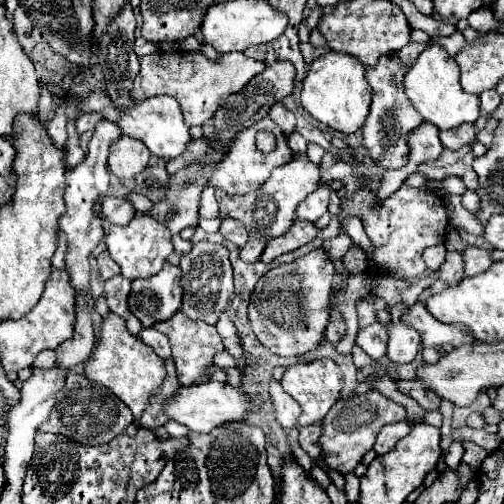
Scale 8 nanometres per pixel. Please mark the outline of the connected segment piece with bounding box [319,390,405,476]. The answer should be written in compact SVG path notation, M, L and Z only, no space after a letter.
M369 390L367 394L355 394L345 400L337 400L329 414L323 418L323 432L319 436L319 446L323 450L323 462L337 470L339 474L349 474L361 462L361 458L373 448L379 430L385 424L405 420L405 408L391 402L377 390Z

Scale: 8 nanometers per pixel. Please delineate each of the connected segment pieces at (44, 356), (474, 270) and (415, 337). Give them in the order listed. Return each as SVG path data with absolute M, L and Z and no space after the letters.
M50 349L41 351L34 360L33 367L51 368L55 364L55 352Z
M467 246L467 250L463 252L463 256L465 256L465 274L469 274L469 276L481 274L481 272L485 272L493 264L491 252L485 250L485 248Z
M395 324L395 326L387 326L389 332L389 342L387 342L387 358L393 364L407 364L413 362L415 356L419 354L421 348L421 338L419 334L405 326L405 324Z

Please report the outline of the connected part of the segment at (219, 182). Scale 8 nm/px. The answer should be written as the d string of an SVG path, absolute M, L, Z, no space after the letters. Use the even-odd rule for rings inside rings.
M263 118L263 120L259 120L257 124L253 124L251 128L241 130L241 132L231 140L227 152L223 154L223 160L215 164L213 174L211 174L207 186L205 186L203 192L201 192L199 216L201 216L201 218L215 218L215 216L217 216L219 202L217 202L217 198L215 198L215 188L221 188L221 190L227 192L229 196L233 196L233 194L249 194L249 192L253 192L253 190L257 190L257 188L261 188L261 186L265 184L265 180L271 176L271 170L273 170L273 168L277 168L277 166L281 166L281 164L287 164L291 158L293 158L293 152L289 150L287 142L285 142L285 134L281 132L281 128L279 128L271 118ZM259 130L269 130L269 132L275 134L277 146L275 146L273 152L265 154L265 152L261 152L261 150L255 146L255 134L257 134Z

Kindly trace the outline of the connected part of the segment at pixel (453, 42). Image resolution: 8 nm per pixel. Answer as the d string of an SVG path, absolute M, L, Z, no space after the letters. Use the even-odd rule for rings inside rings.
M455 32L455 34L449 36L449 38L437 38L437 40L433 40L433 42L441 44L441 46L451 46L451 56L455 56L455 54L465 46L465 38L463 38L461 32Z

